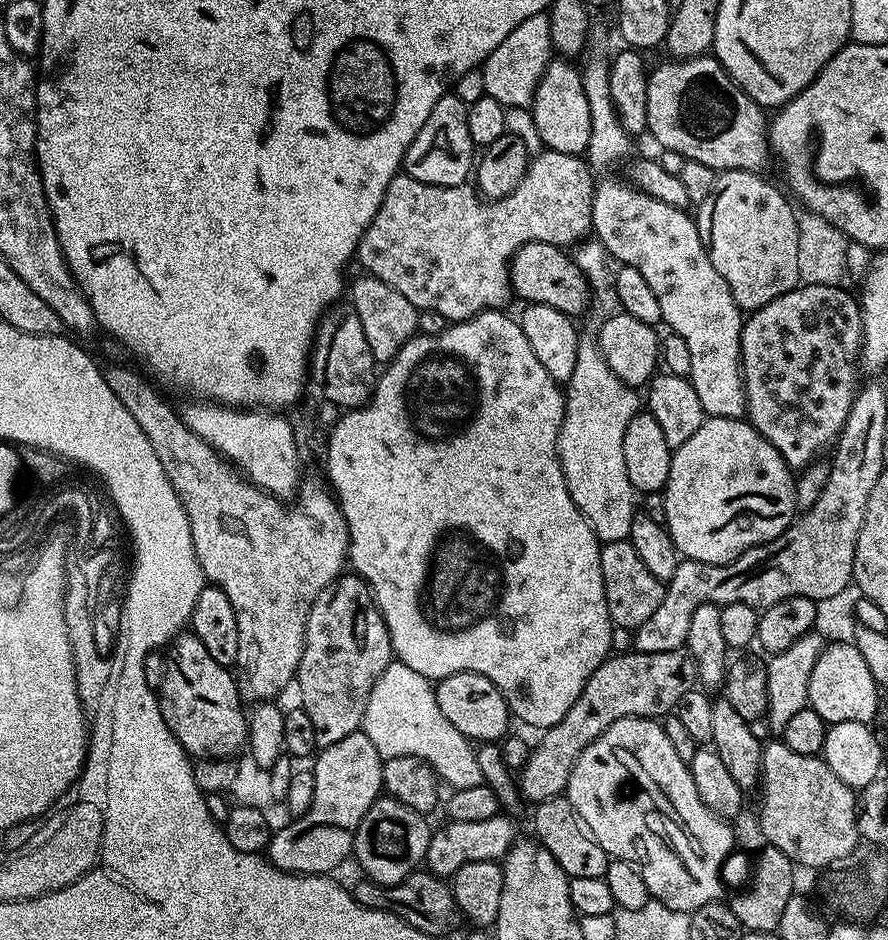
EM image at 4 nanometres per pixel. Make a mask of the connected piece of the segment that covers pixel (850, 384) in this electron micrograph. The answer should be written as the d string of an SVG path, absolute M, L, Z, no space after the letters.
M800 284L774 298L774 302L757 308L744 321L740 369L744 372L744 393L748 403L746 419L762 438L777 448L792 470L807 468L835 445L858 391L856 372L860 345L864 342L862 314L859 299L844 288L834 284Z

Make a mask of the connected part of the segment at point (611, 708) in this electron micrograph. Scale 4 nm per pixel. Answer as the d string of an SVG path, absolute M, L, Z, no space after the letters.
M685 649L678 651L615 653L590 676L578 699L562 716L561 722L545 729L518 776L521 797L532 804L561 795L568 786L570 772L578 754L594 738L600 737L614 722L624 717L659 719L671 713L682 695L697 683L696 664Z

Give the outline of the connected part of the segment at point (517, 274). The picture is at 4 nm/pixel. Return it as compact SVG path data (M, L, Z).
M524 244L512 256L512 263L508 266L508 277L512 283L513 293L517 297L521 296L521 301L554 306L554 310L562 310L566 315L576 318L588 300L590 285L584 277L584 271L576 265L575 259L564 252L567 251L559 244Z

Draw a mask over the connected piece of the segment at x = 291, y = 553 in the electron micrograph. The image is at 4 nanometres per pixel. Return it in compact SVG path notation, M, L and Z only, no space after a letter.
M112 368L104 372L106 382L110 386L110 390L114 390L118 402L122 402L122 406L126 406L126 410L134 418L134 422L138 422L142 434L146 434L150 446L154 446L154 454L158 454L158 462L162 462L162 470L166 470L166 478L170 478L170 486L174 486L178 498L186 510L186 518L190 518L190 534L194 538L194 554L198 558L198 566L202 570L205 581L211 587L222 590L222 594L226 594L226 598L230 598L230 606L234 606L234 619L238 622L238 658L234 665L236 671L234 679L239 687L241 697L248 702L271 701L287 684L291 685L296 679L296 671L300 665L302 650L304 649L306 618L310 618L310 606L314 606L314 598L318 598L318 594L322 594L322 590L326 590L326 586L330 586L335 582L345 571L348 564L348 527L346 526L346 518L342 514L335 495L329 491L321 477L321 481L316 476L310 477L309 480L308 477L301 479L294 502L289 504L278 496L271 496L268 492L263 492L255 484L244 479L220 453L215 452L207 442L202 438L198 438L198 434L194 434L194 430L190 430L186 426L183 415L177 409L175 412L156 393L155 388L152 386L153 381L147 375L144 376L139 376L132 368Z

